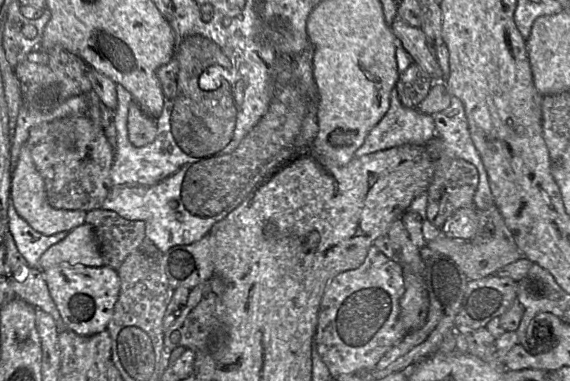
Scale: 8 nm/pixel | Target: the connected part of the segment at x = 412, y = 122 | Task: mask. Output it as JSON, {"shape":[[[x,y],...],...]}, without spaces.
{"shape":[[[393,90],[389,110],[369,132],[355,157],[402,145],[426,146],[435,136],[435,129],[432,115],[403,106]]]}

